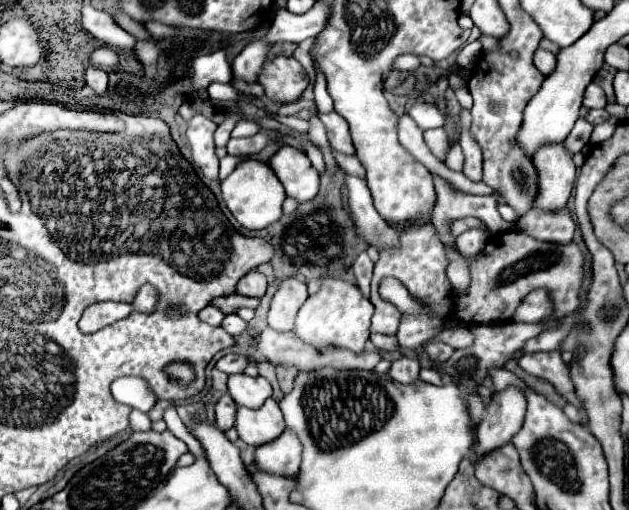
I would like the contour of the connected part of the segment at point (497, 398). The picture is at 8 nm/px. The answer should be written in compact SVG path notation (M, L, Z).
M516 388L496 392L476 430L476 456L486 456L510 444L512 436L522 428L524 412L526 400L522 392L516 392Z

